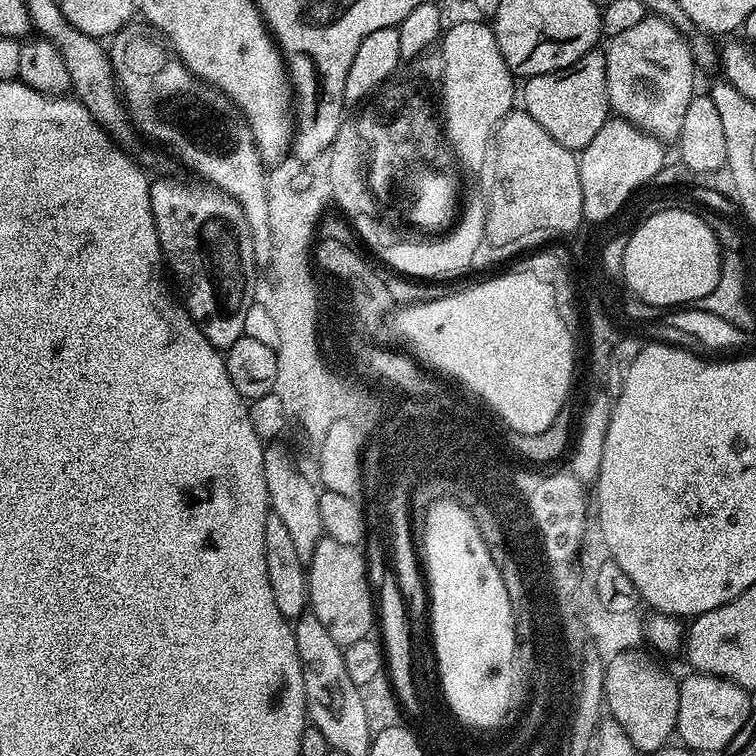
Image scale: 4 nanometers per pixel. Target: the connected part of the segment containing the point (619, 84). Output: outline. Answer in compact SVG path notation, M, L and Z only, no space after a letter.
M645 15L638 26L611 37L604 52L609 109L661 142L675 141L682 130L686 109L697 95L698 69L689 37L660 16Z

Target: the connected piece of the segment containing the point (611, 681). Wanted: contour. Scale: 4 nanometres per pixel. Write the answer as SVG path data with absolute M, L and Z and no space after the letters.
M627 648L613 653L604 666L604 704L611 716L630 738L635 749L651 754L665 747L675 733L678 714L679 683L646 653Z

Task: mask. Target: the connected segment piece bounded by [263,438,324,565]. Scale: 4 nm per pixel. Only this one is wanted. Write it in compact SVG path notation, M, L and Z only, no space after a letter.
M277 438L267 441L263 450L263 477L266 480L269 509L278 514L293 538L298 559L308 565L317 549L317 542L323 539L324 527L319 515L319 487L296 466L294 454L285 443L286 440Z

